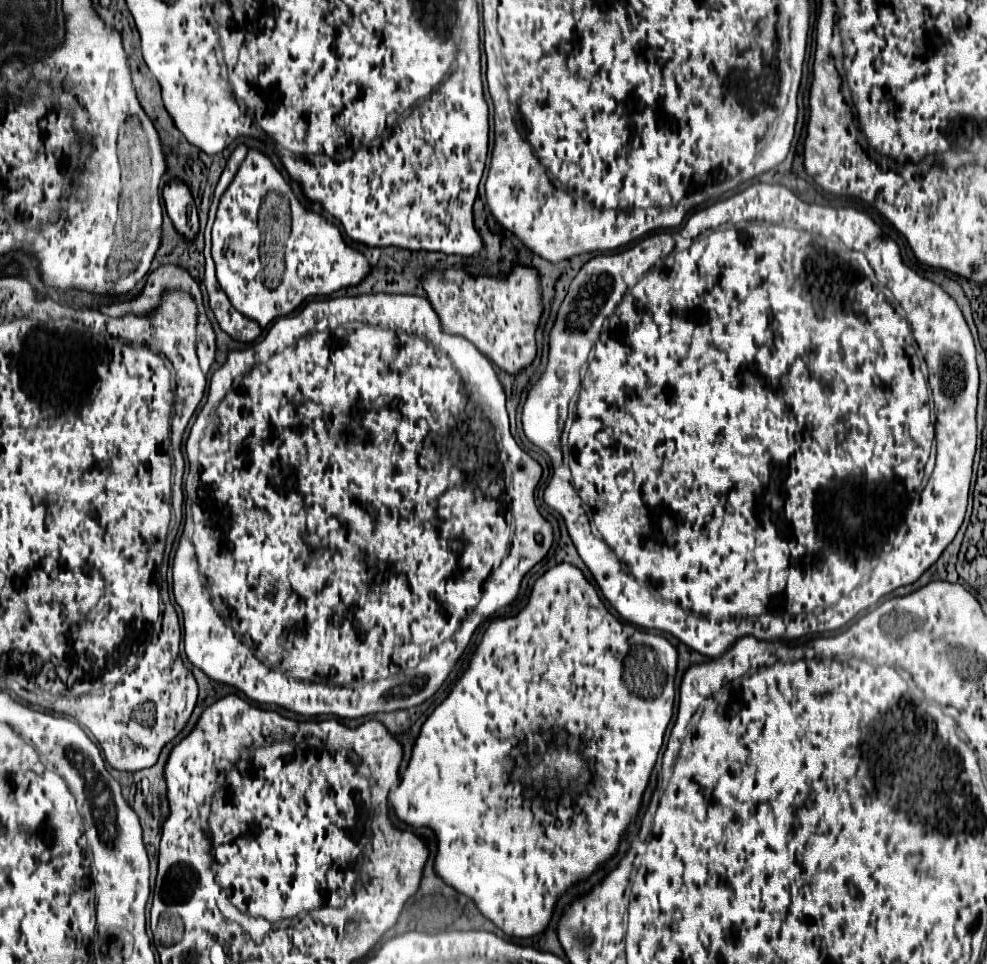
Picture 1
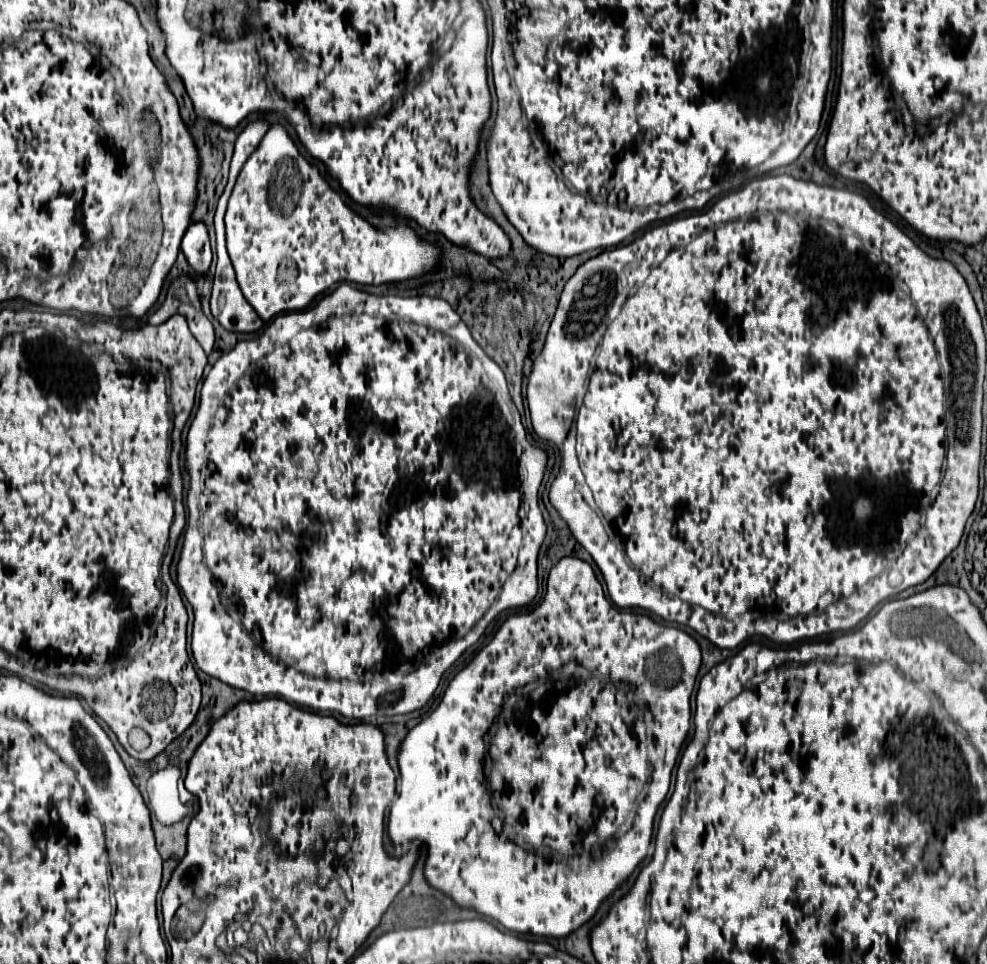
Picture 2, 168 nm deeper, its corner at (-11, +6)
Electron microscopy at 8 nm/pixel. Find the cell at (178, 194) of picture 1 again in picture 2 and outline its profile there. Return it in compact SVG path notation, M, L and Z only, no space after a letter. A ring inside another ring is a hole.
M193 222L181 242L181 250L195 272L207 272L211 264L211 246L207 226L203 222Z

